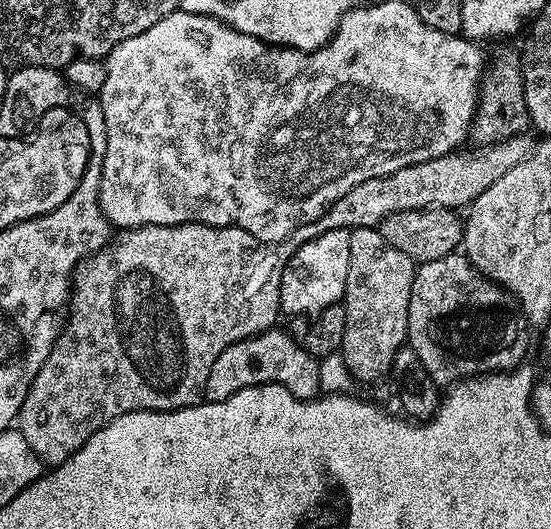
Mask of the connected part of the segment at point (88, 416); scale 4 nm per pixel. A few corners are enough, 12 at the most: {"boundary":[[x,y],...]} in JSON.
{"boundary":[[526,135],[368,179],[285,241],[142,225],[75,269],[18,432],[61,465],[203,400],[333,229],[458,211]]}

